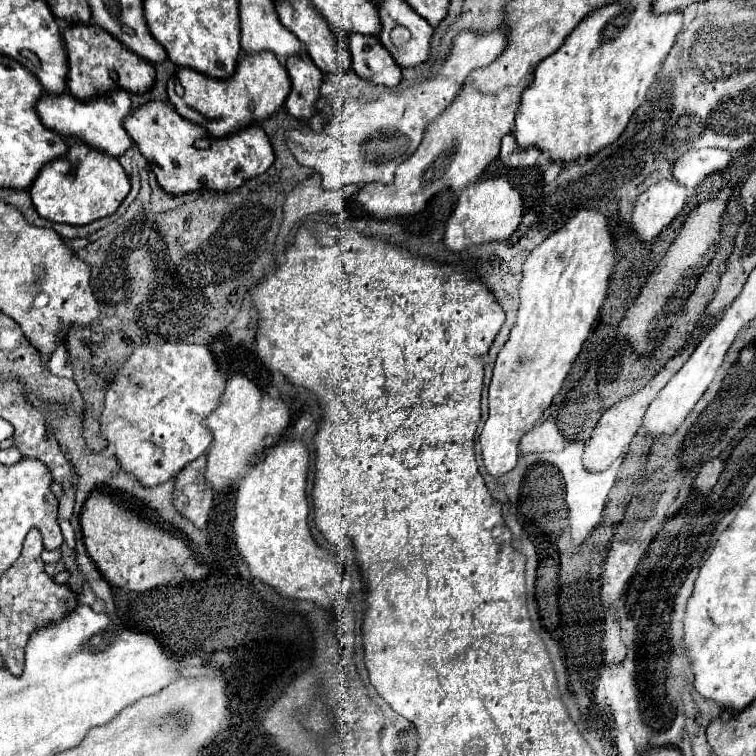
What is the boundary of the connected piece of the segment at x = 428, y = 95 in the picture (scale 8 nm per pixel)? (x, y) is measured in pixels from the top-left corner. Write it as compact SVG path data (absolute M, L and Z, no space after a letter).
M504 28L488 34L460 32L452 40L452 48L444 64L432 78L416 82L404 90L370 92L358 98L336 98L326 124L320 130L290 128L286 130L286 144L302 166L314 168L320 174L324 190L336 190L346 184L392 184L396 168L408 160L422 142L426 124L444 112L474 68L488 66L504 52L506 42L508 38Z

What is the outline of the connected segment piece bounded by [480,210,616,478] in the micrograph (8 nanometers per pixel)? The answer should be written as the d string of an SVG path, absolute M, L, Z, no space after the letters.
M578 210L558 232L548 236L524 262L522 282L520 282L520 308L516 324L510 332L508 342L500 350L494 366L494 376L490 382L490 412L480 434L482 456L486 470L498 478L508 474L518 462L520 438L532 430L532 426L542 418L544 410L552 404L552 398L562 388L574 360L578 358L582 344L586 342L592 322L596 320L602 300L608 290L608 280L616 262L614 234L610 230L608 218L598 210Z

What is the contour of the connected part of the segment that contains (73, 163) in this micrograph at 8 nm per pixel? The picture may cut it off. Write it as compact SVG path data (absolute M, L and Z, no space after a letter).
M68 142L64 158L56 158L56 162L44 166L30 186L32 202L42 218L72 226L114 214L128 192L130 178L116 158L108 158L98 150L86 150L86 146L72 146L72 142Z

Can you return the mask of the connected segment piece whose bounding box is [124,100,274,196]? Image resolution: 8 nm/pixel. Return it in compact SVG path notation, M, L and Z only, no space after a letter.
M152 100L138 106L124 118L124 128L148 160L158 184L168 194L186 194L196 190L226 192L242 186L256 174L266 172L274 162L274 152L266 132L258 126L246 126L224 138L214 138L202 126L182 118L170 102Z

